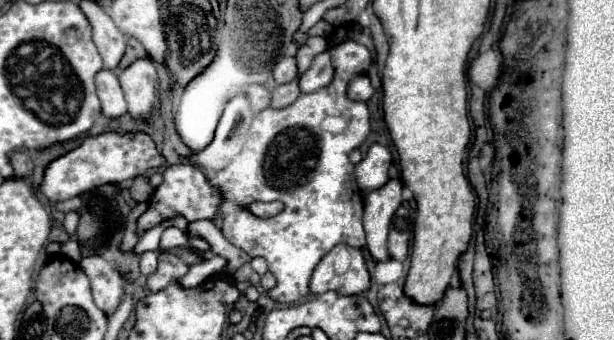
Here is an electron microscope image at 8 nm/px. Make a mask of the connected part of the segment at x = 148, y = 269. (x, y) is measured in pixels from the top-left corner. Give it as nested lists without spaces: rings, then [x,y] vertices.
[[[146,251],[140,259],[140,271],[142,275],[150,275],[156,271],[156,259],[158,259],[158,253],[156,251]]]

